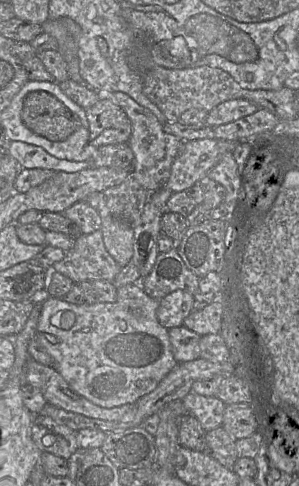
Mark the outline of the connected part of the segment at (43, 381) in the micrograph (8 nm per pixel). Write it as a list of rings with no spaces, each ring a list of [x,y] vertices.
[[[31,359],[26,364],[26,384],[39,389],[47,404],[88,418],[120,421],[133,408],[133,404],[109,409],[95,405],[75,393],[52,366]]]

